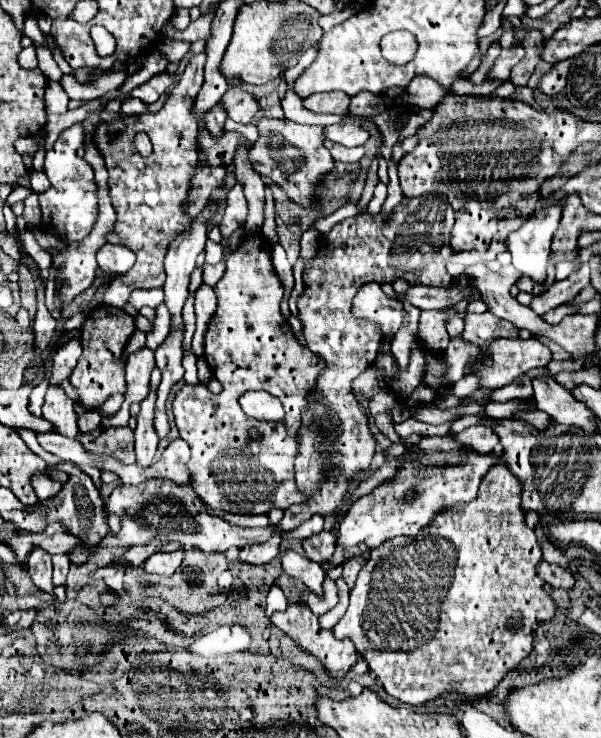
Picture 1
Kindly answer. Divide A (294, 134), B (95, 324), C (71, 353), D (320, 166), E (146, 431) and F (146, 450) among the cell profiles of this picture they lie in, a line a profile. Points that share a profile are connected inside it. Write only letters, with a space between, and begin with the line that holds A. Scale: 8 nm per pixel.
A D
B
C
E F

